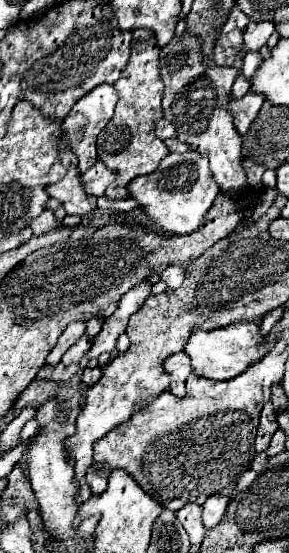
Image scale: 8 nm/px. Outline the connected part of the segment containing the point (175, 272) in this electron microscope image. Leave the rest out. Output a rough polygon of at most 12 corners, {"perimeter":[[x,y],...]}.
{"perimeter":[[167,267],[161,279],[169,289],[177,289],[183,283],[183,267]]}

